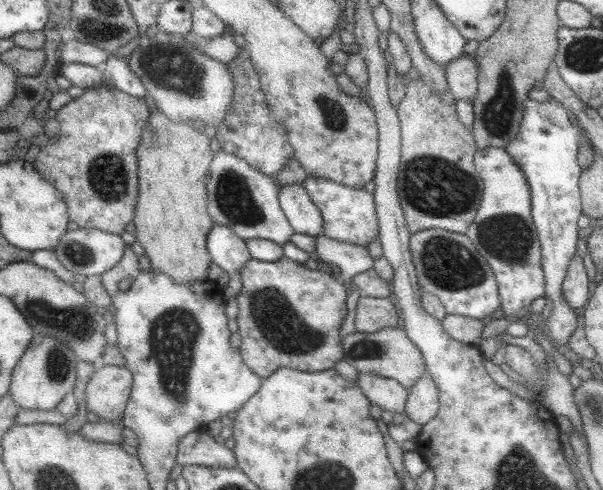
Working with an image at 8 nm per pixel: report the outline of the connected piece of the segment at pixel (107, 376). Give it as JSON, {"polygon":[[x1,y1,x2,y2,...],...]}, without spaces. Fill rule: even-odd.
{"polygon":[[97,367,86,386,88,410,101,419,121,423,132,391,133,373,127,367]]}

